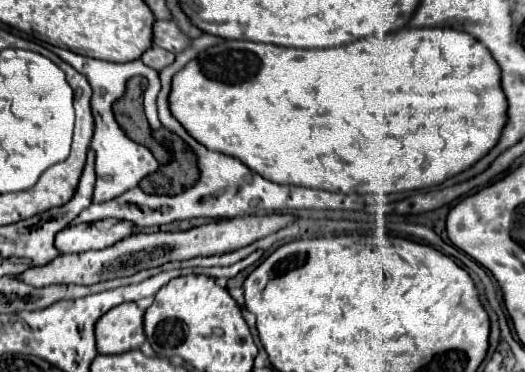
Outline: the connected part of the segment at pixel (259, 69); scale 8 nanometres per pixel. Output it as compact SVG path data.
M404 27L384 37L372 35L332 49L286 49L254 41L224 41L206 49L202 55L186 63L186 67L182 67L174 75L168 103L170 103L170 113L174 115L174 119L178 119L178 123L182 123L182 127L186 127L190 137L194 137L198 143L202 143L212 151L240 159L246 167L250 167L264 179L270 177L270 181L280 185L302 185L334 193L358 193L358 195L366 193L388 195L388 193L428 189L462 173L464 169L472 167L478 159L482 159L498 143L498 137L506 123L506 109L508 109L504 91L500 87L500 67L498 63L494 63L490 51L472 35L466 35L464 31L456 31L450 27L422 27L422 29Z

